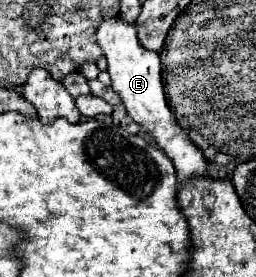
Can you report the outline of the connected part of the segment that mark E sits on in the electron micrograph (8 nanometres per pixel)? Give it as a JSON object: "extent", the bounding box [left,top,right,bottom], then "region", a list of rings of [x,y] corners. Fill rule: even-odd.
{"extent":[98,18,208,184],"region":[[[122,18],[104,20],[98,30],[98,44],[104,50],[104,56],[108,60],[108,74],[112,78],[112,88],[122,98],[122,104],[126,106],[128,116],[138,122],[144,132],[148,132],[156,144],[164,150],[164,154],[172,160],[178,180],[184,184],[190,178],[206,178],[208,176],[208,162],[202,154],[202,150],[190,140],[190,136],[182,130],[182,126],[176,122],[172,110],[168,108],[164,84],[162,84],[162,68],[160,68],[160,56],[156,52],[150,52],[140,46],[134,24],[124,22]]]}

